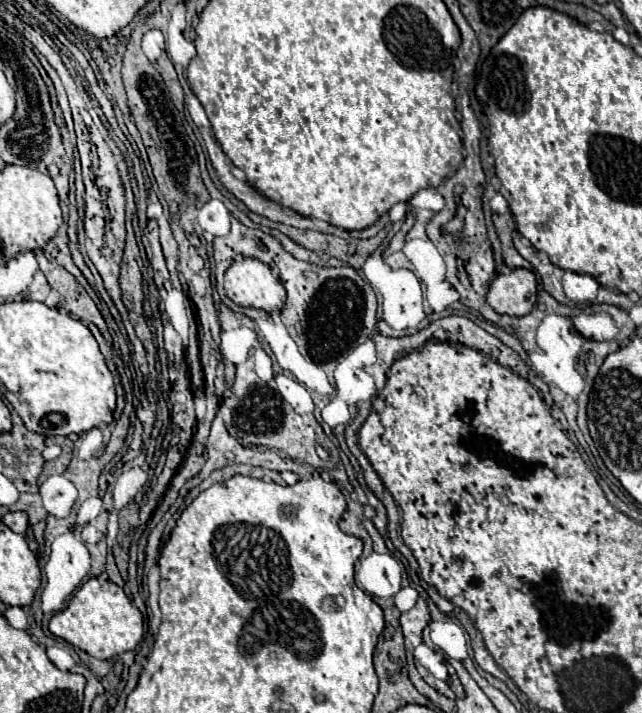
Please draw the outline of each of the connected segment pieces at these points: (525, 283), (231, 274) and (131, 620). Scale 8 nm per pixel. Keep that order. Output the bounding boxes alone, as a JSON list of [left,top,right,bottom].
[[487,268,537,316],[225,258,287,314],[49,576,143,660]]

